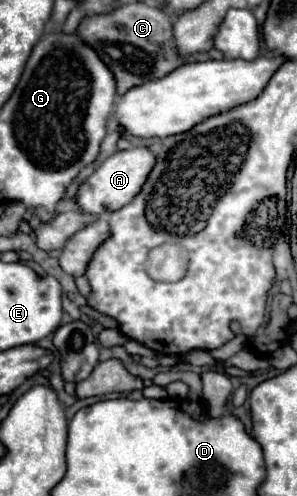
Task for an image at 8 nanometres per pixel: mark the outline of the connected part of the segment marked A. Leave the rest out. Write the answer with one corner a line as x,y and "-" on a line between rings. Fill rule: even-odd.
140,146
130,150
120,150
112,156
108,156
90,176
90,182
86,182
78,194
78,208
88,214
108,214
114,210
120,210
122,206
130,204
132,198
140,192
140,186
144,186
148,174
152,172
152,166
156,164
156,156
152,150

